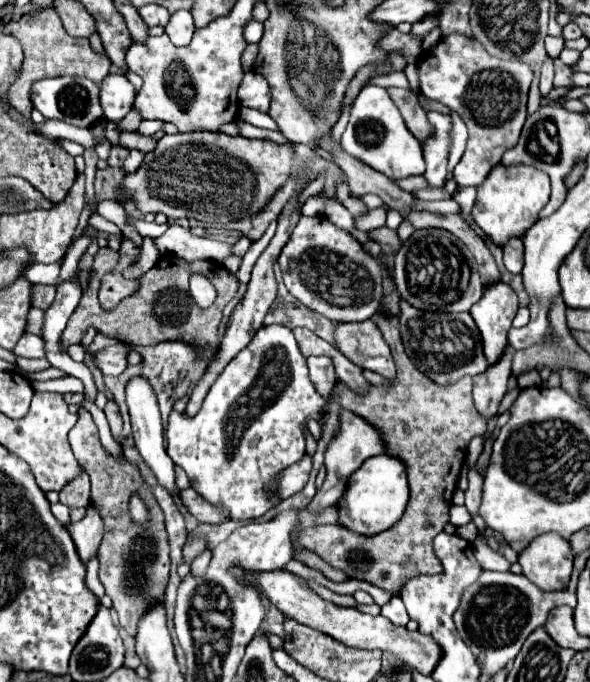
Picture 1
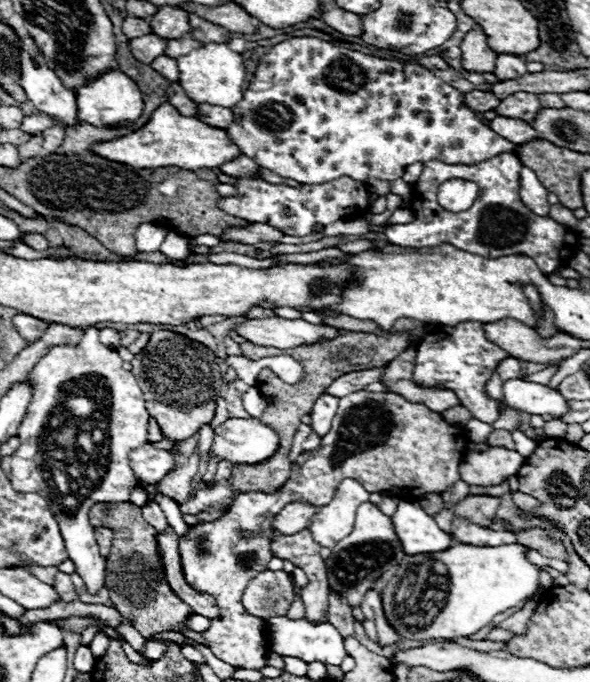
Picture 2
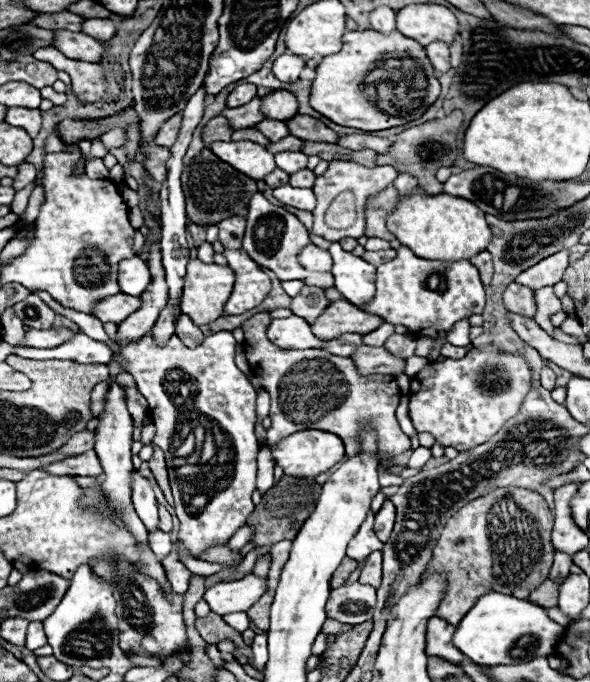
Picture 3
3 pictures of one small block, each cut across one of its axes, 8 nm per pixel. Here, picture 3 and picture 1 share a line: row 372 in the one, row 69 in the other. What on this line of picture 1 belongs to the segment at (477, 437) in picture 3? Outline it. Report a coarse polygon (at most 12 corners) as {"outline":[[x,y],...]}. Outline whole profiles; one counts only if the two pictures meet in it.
{"outline":[[466,34],[418,56],[420,94],[454,110],[458,186],[516,146],[532,70]]}

